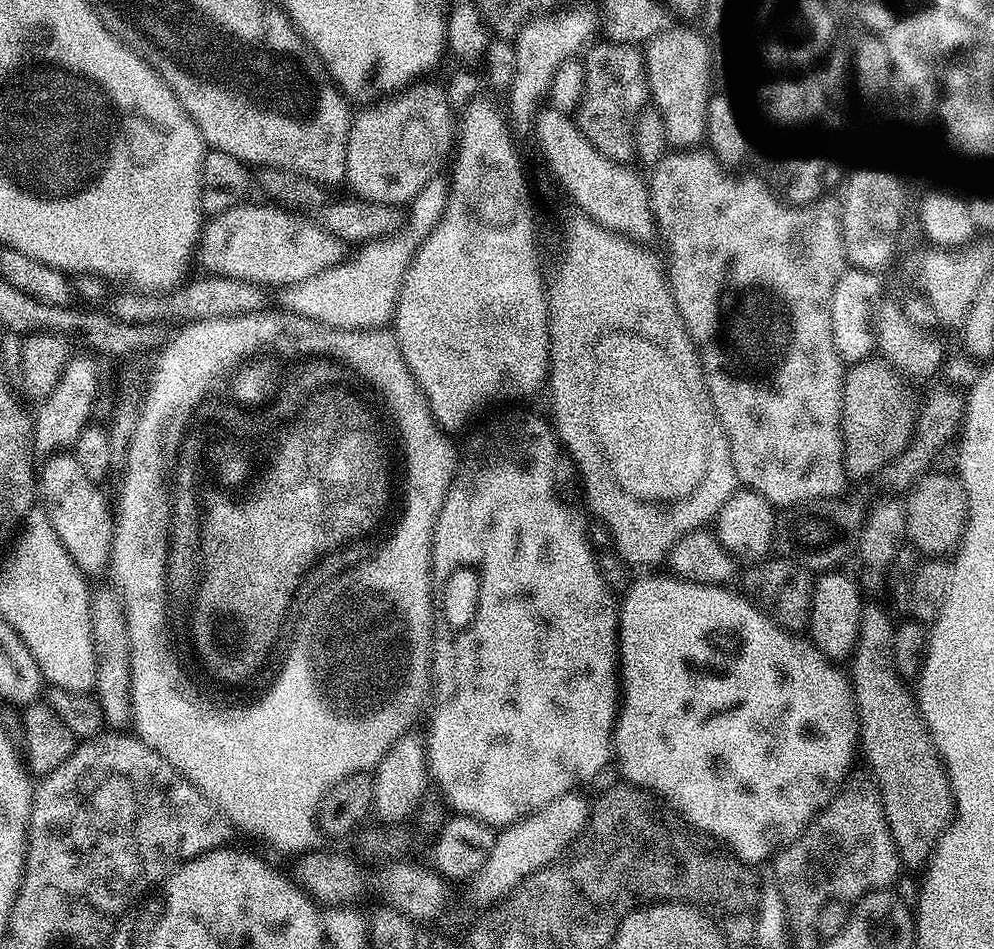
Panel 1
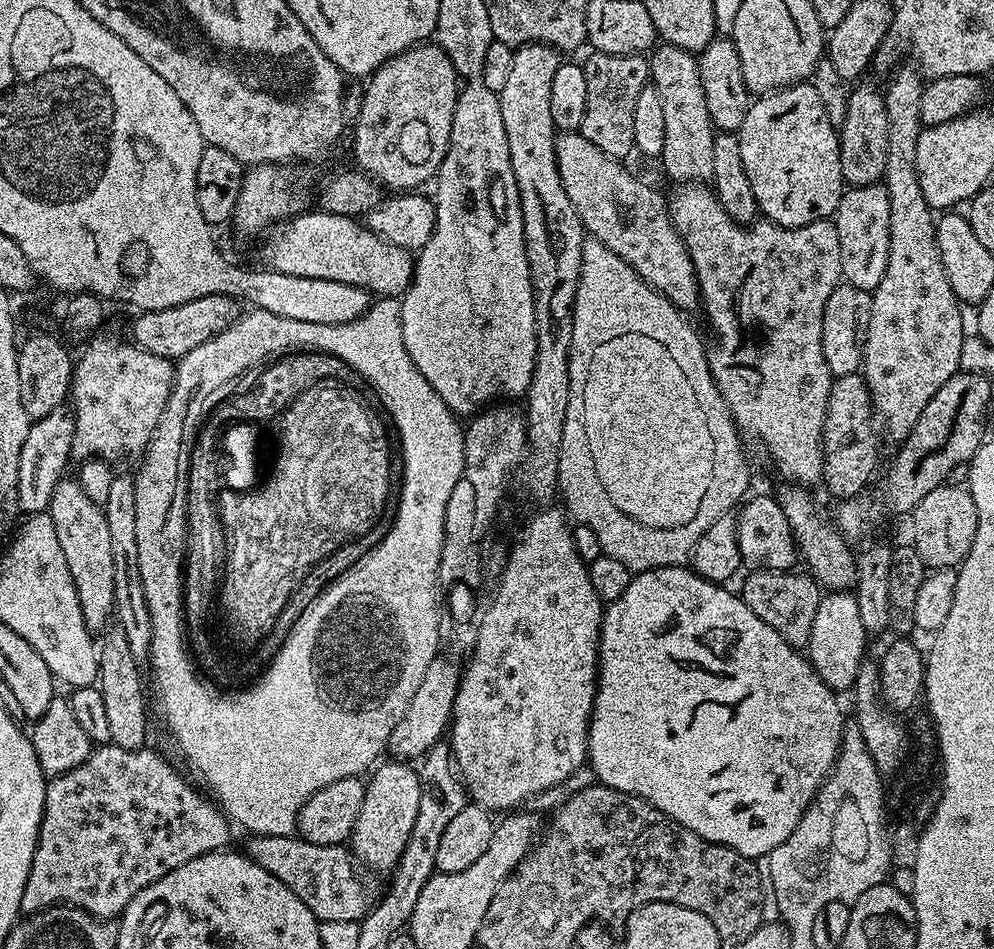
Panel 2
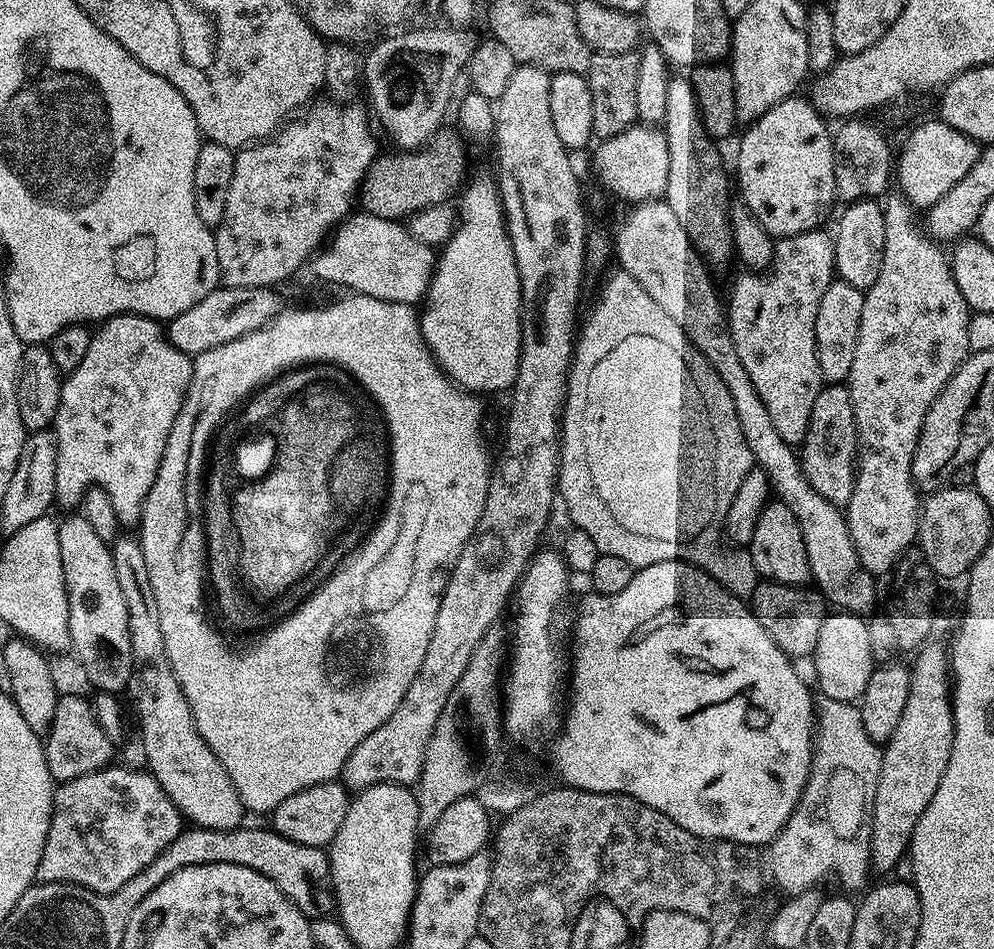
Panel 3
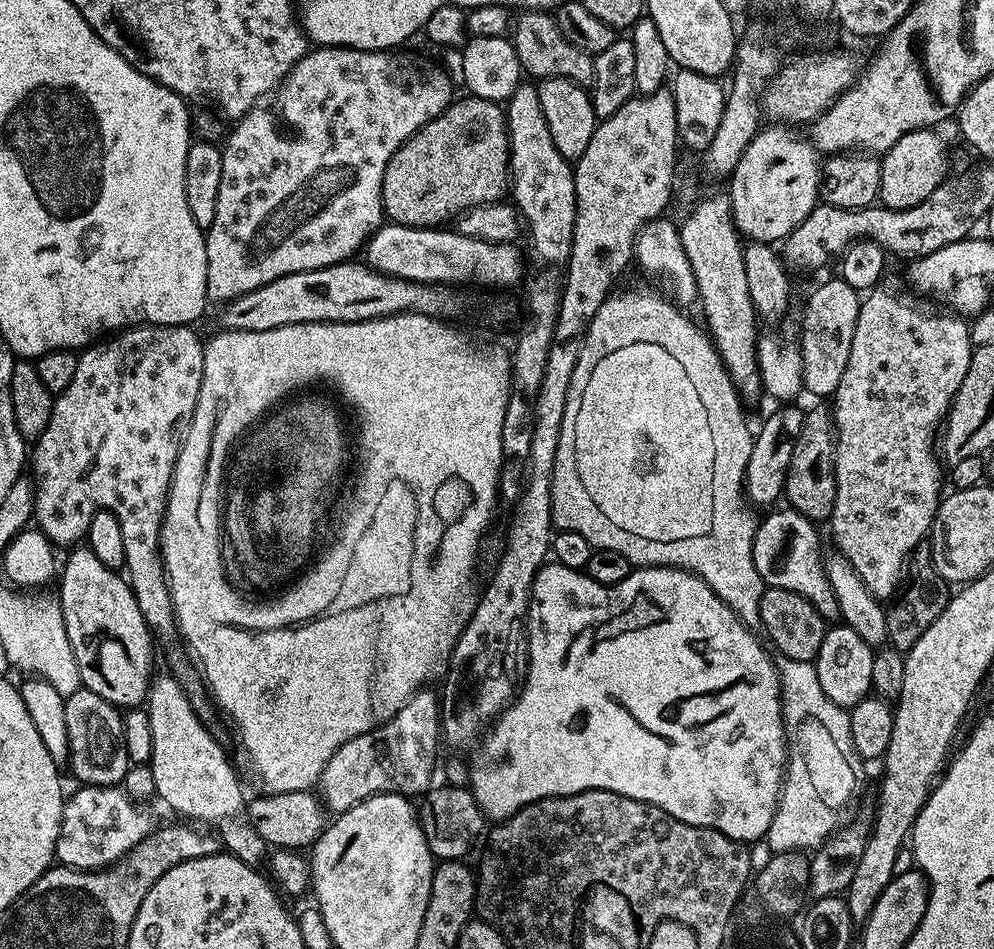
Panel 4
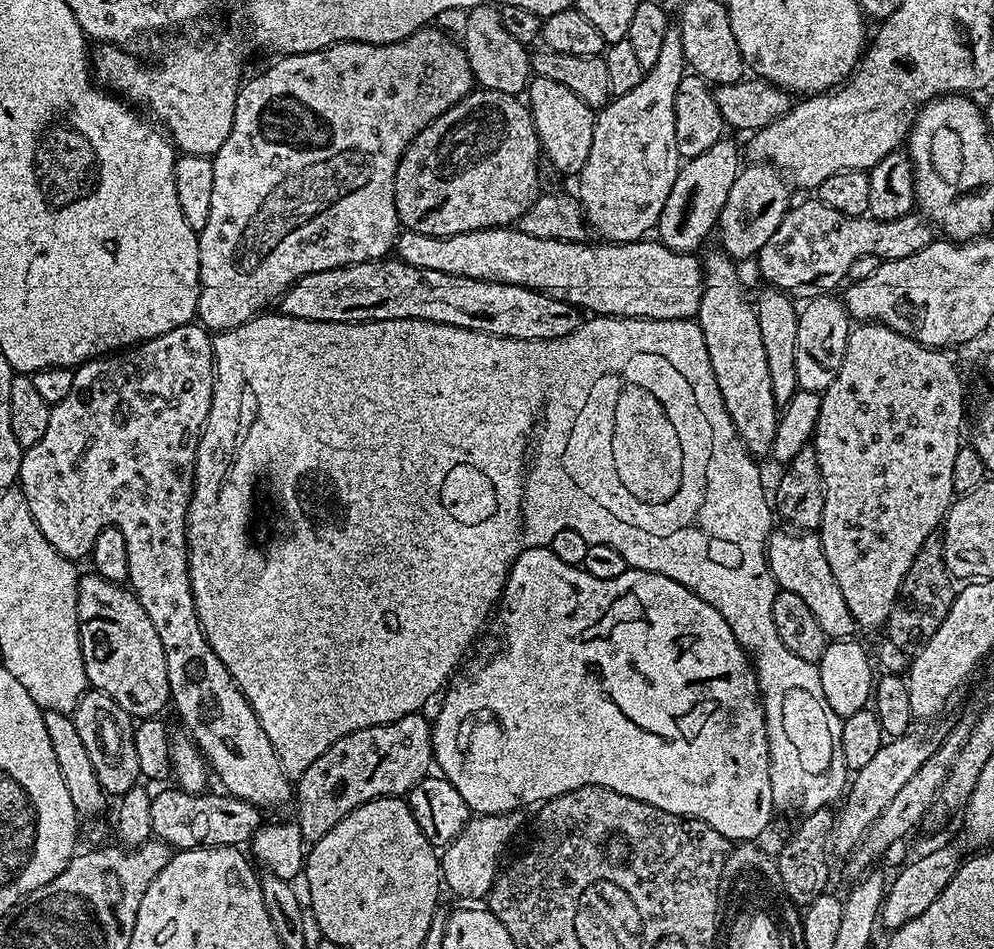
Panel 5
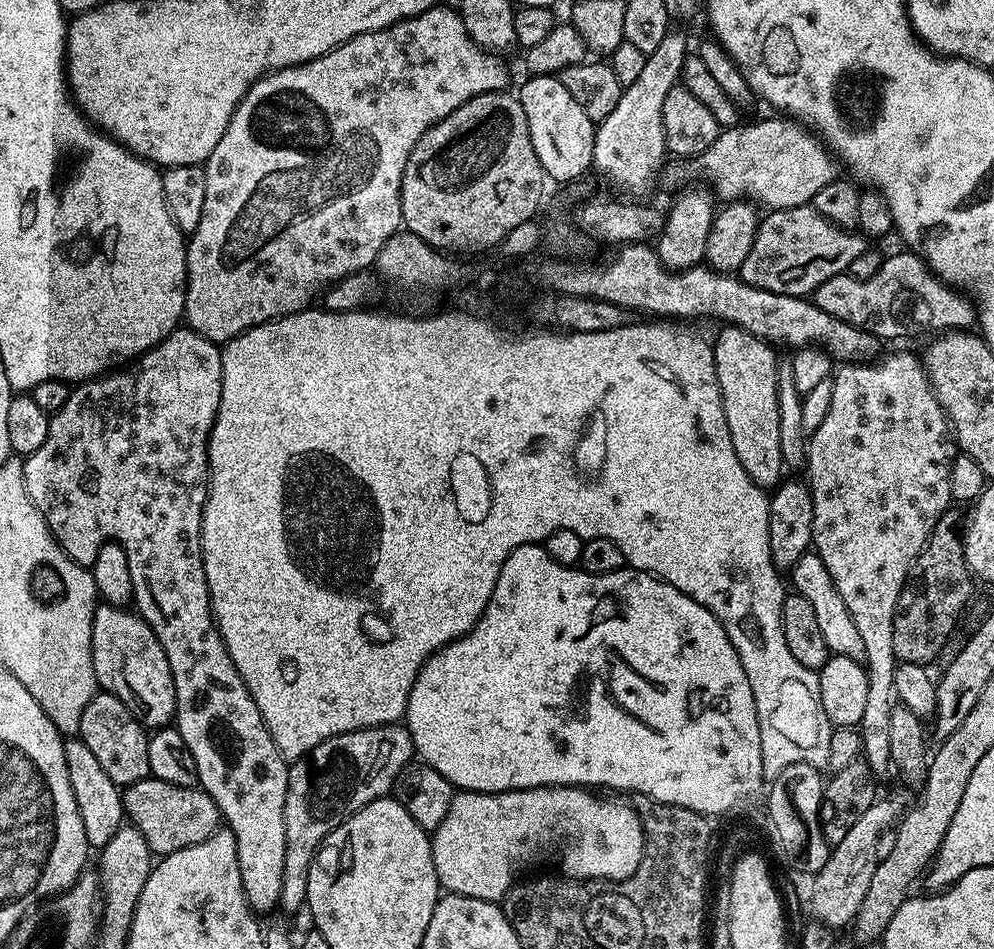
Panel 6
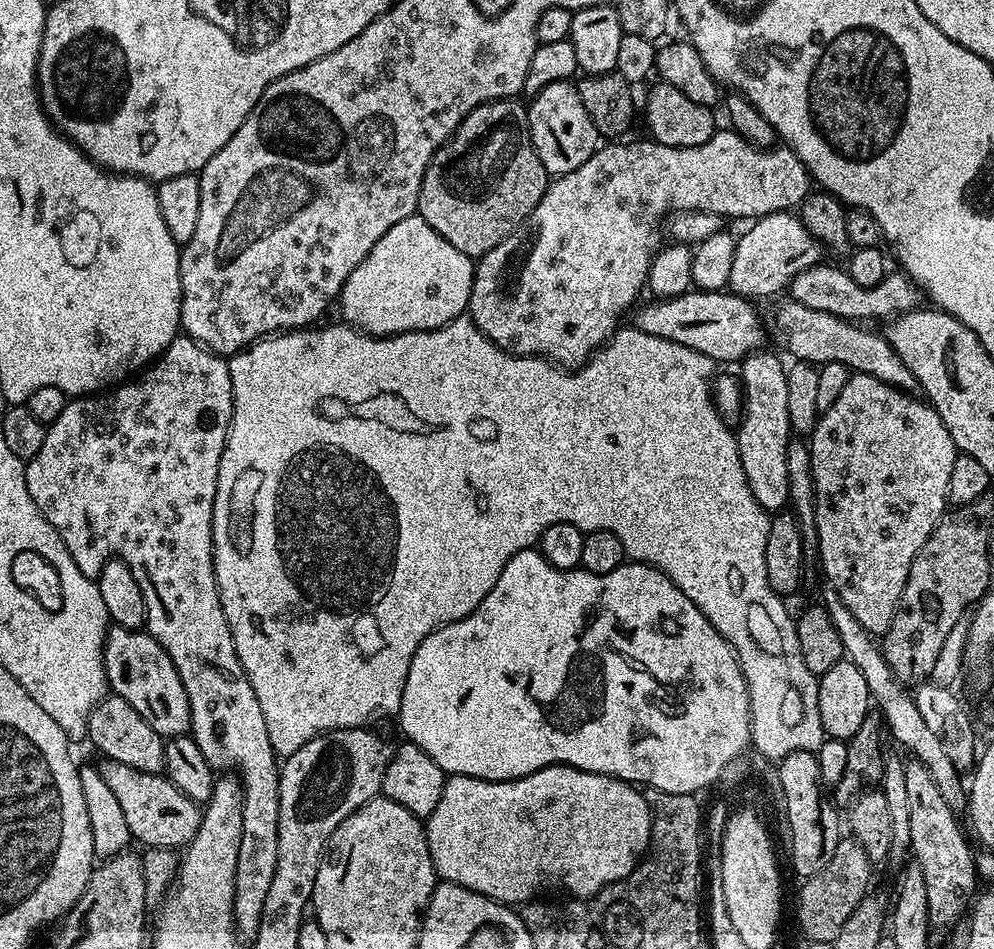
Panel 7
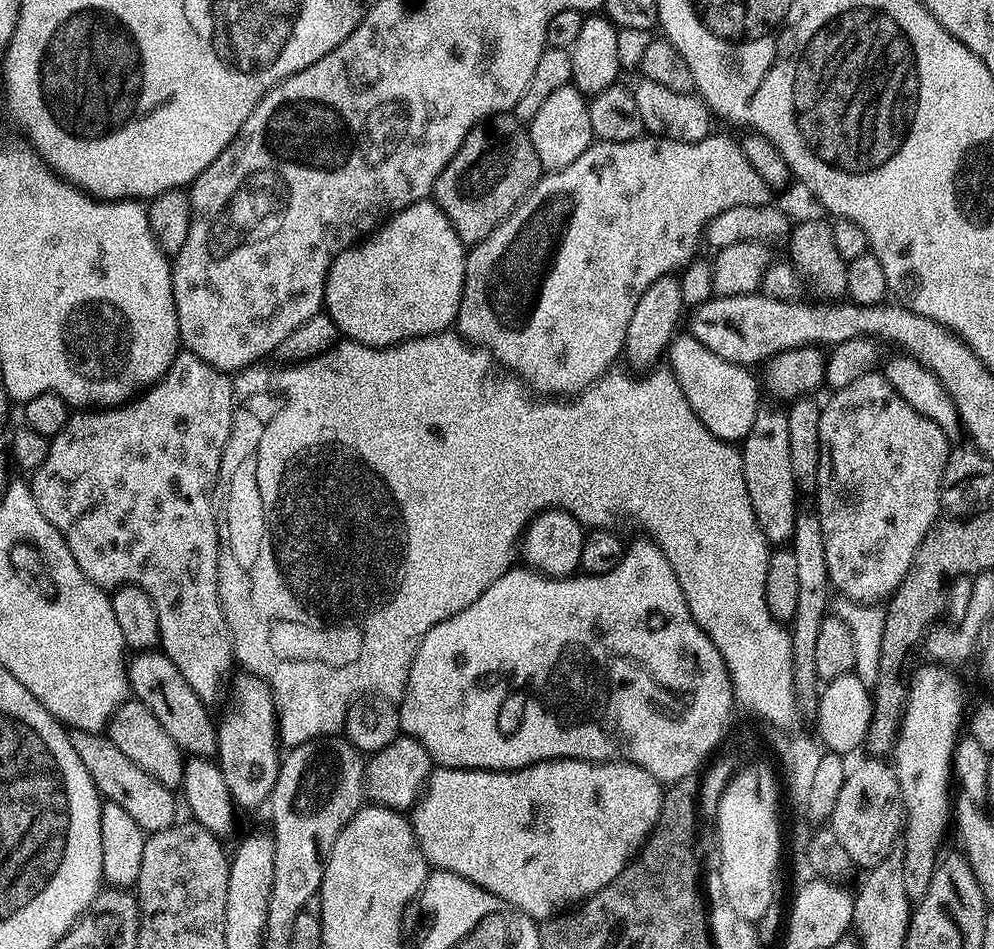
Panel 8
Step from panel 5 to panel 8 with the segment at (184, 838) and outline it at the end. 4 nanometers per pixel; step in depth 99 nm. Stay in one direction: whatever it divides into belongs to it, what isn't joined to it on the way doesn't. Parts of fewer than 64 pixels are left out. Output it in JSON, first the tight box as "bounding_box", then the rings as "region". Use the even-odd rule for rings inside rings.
{"bounding_box":[68,728,177,834],"region":[[[74,728],[68,732],[68,737],[70,746],[74,746],[74,754],[78,754],[82,766],[86,766],[86,774],[90,774],[96,791],[107,803],[122,806],[122,810],[126,810],[126,814],[130,814],[130,818],[138,822],[143,832],[151,834],[158,830],[166,830],[177,823],[177,793],[162,786],[158,778],[150,778],[150,774],[146,774],[142,766],[134,766],[134,762],[130,762],[130,758],[126,758],[126,754],[122,754],[122,750],[118,750],[118,746],[114,746],[114,742],[110,742],[106,734]]]}

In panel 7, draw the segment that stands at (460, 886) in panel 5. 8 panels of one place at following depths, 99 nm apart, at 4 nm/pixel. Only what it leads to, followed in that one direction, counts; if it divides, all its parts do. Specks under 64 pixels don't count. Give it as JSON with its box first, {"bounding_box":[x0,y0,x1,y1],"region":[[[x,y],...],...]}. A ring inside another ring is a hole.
{"bounding_box":[424,764,652,906],"region":[[[551,764],[534,774],[526,774],[517,780],[479,780],[469,776],[448,776],[444,781],[442,802],[434,806],[434,814],[426,818],[424,833],[430,850],[432,864],[436,867],[436,875],[441,881],[457,884],[466,890],[474,890],[491,900],[509,906],[528,902],[543,884],[561,884],[572,898],[587,898],[596,892],[601,892],[608,884],[624,880],[635,870],[643,855],[648,850],[648,839],[652,836],[652,810],[647,795],[643,796],[637,785],[629,784],[627,780],[619,780],[613,776],[603,776],[593,772],[583,772],[569,764]]]}

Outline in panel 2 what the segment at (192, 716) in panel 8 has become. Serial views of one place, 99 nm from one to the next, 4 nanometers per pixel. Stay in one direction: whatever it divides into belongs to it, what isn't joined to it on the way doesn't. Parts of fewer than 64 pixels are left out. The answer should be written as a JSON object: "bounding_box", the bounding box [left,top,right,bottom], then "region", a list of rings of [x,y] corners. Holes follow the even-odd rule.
{"bounding_box":[48,478,114,630],"region":[[[61,478],[54,490],[54,498],[48,503],[48,517],[54,522],[54,531],[58,534],[58,543],[62,545],[62,555],[66,558],[66,566],[70,566],[70,574],[74,578],[74,586],[78,590],[78,602],[82,606],[82,618],[90,630],[103,629],[113,615],[114,602],[114,558],[110,551],[110,530],[106,526],[106,514],[101,505],[90,502],[86,490],[82,490],[79,479]]]}

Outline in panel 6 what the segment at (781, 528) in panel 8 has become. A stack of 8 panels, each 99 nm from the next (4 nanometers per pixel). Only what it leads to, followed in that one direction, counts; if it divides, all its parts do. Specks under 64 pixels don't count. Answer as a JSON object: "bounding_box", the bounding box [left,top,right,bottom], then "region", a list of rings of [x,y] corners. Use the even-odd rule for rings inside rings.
{"bounding_box":[712,326,785,490],"region":[[[724,326],[712,344],[712,353],[718,374],[718,386],[722,394],[722,406],[730,430],[730,442],[734,442],[734,454],[742,462],[742,470],[750,474],[752,481],[765,490],[775,489],[785,475],[782,458],[782,442],[778,438],[778,370],[777,349],[769,341],[758,338],[735,326]]]}

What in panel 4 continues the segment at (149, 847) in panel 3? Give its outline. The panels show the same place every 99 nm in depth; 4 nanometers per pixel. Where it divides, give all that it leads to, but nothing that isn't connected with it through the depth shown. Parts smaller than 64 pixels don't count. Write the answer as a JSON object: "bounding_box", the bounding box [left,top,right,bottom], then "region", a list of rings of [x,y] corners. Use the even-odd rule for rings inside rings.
{"bounding_box":[56,784,154,872],"region":[[[97,784],[77,787],[77,792],[64,802],[64,821],[56,843],[56,860],[65,868],[80,868],[84,872],[99,872],[116,864],[123,856],[129,856],[142,841],[154,831],[152,816],[143,803],[137,802],[124,791],[123,787],[103,788]]]}

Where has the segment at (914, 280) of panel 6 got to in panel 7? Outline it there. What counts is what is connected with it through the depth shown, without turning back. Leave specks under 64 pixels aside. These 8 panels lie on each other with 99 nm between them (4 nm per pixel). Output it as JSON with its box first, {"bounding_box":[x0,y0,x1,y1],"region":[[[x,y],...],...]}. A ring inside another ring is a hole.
{"bounding_box":[786,262,922,322],"region":[[[821,262],[810,266],[810,270],[802,270],[786,289],[787,295],[802,306],[810,306],[810,310],[822,310],[826,314],[834,314],[843,320],[853,322],[870,322],[866,320],[887,321],[900,315],[901,312],[912,312],[921,307],[922,293],[909,276],[903,271],[892,270],[878,282],[878,286],[858,286],[854,278],[843,268],[835,268],[832,264]]]}

